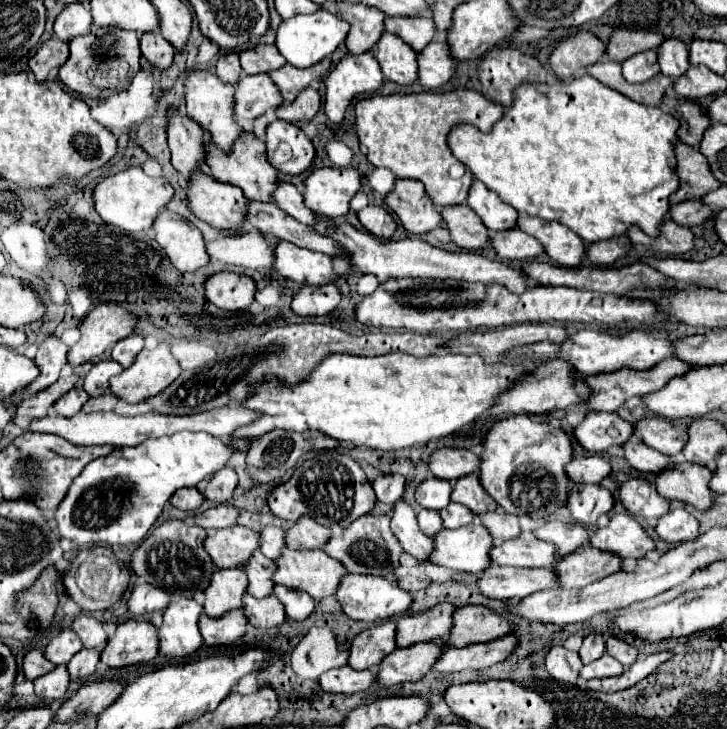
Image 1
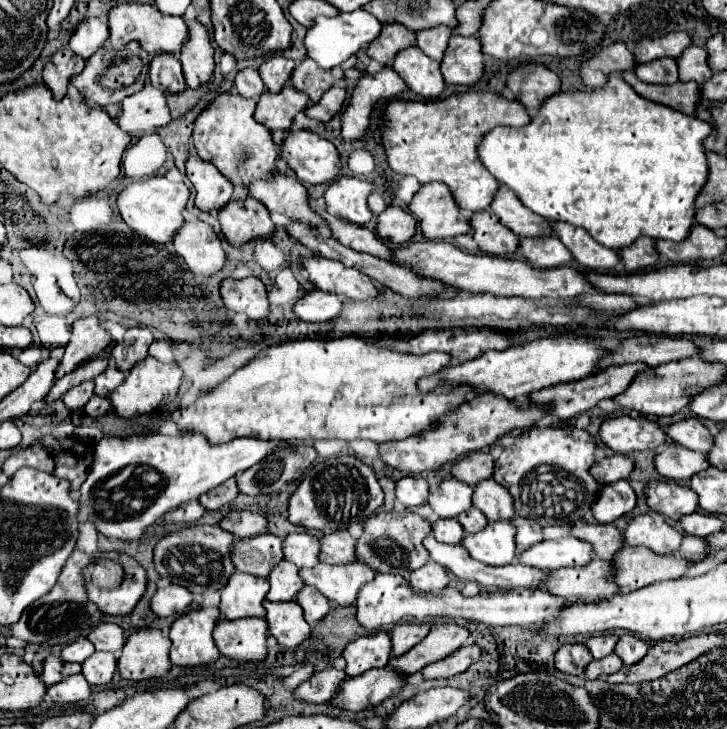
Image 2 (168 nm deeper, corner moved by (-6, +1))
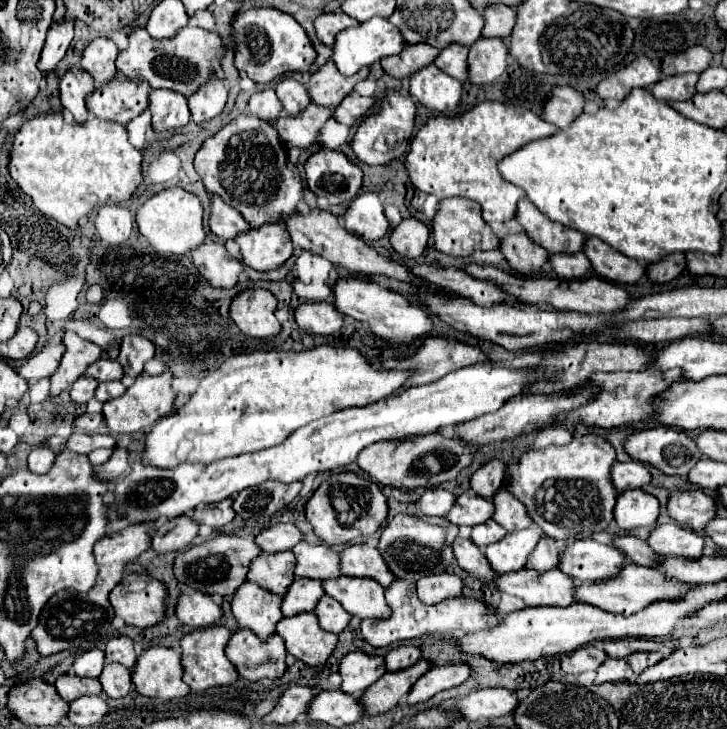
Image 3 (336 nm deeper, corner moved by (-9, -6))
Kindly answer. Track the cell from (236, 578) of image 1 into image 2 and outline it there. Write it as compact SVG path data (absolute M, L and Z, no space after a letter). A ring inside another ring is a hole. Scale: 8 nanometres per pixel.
M234 572L230 576L230 582L222 588L222 600L220 600L220 614L226 620L256 616L264 618L266 610L262 608L262 600L268 592L268 580L256 578L252 574Z

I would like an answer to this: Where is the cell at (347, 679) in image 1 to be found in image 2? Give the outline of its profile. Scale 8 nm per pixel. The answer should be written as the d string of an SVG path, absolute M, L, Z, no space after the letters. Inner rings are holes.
M326 668L322 672L316 672L310 680L302 682L294 694L302 700L308 700L308 702L330 702L340 684L346 680L346 672L344 670L336 670L336 668Z

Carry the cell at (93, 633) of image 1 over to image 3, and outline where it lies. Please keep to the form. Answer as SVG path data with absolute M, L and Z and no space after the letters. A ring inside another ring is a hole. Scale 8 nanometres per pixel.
M113 637L105 647L107 663L121 663L127 669L133 669L137 663L137 655L133 649L133 641L129 637Z

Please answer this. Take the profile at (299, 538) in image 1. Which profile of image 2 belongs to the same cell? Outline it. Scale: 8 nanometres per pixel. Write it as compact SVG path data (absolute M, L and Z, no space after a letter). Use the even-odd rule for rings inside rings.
M346 530L324 534L320 540L320 562L328 564L348 564L354 562L354 538Z

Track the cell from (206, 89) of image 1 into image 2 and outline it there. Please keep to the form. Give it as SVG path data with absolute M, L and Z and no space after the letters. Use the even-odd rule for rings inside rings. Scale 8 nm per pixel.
M222 92L198 114L194 122L192 142L198 156L214 162L214 166L220 168L220 172L236 188L246 188L250 180L266 178L278 170L278 150L272 142L270 130L262 128L262 124L254 120L254 108L256 100L252 98L244 98L234 92Z

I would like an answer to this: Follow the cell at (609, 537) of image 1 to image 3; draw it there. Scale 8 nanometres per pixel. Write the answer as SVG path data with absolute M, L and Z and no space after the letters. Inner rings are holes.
M667 523L653 529L651 537L647 539L653 545L653 551L661 551L661 555L681 555L681 557L701 557L703 555L703 533L687 529L679 523Z

